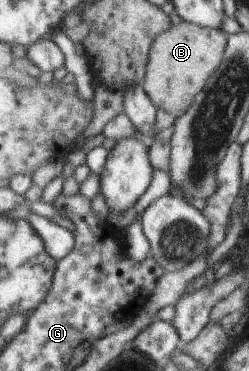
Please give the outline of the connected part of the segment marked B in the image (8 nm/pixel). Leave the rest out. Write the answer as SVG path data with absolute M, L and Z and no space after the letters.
M183 20L170 27L168 32L156 36L150 48L143 87L157 108L174 115L176 118L188 112L196 96L204 90L208 80L223 64L227 52L229 34L216 28L206 28Z

